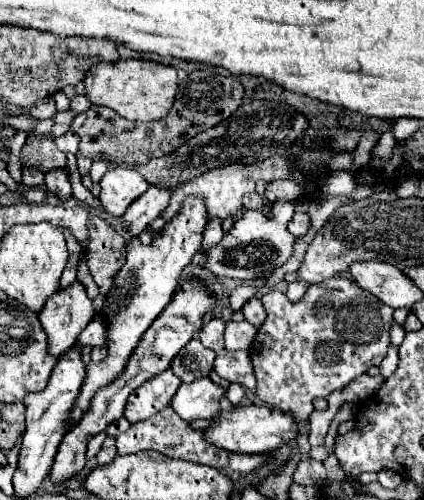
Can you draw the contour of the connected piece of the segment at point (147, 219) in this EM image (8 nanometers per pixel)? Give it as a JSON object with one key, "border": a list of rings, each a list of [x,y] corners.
{"border":[[[150,186],[134,202],[134,206],[130,206],[130,210],[126,210],[124,222],[130,228],[132,236],[138,236],[154,218],[158,218],[166,210],[166,206],[170,202],[170,196],[172,196],[172,190]]]}

